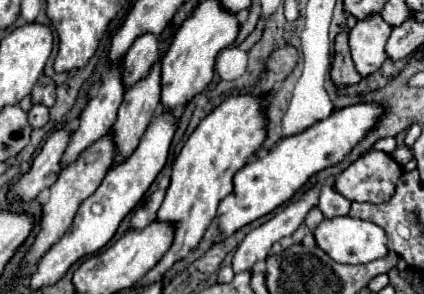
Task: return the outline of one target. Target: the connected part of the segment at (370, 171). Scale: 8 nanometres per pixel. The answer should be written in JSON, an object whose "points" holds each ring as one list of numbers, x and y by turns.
{"points":[[368,151,336,177,336,191,350,201,386,203,394,195,402,167,384,151]]}

